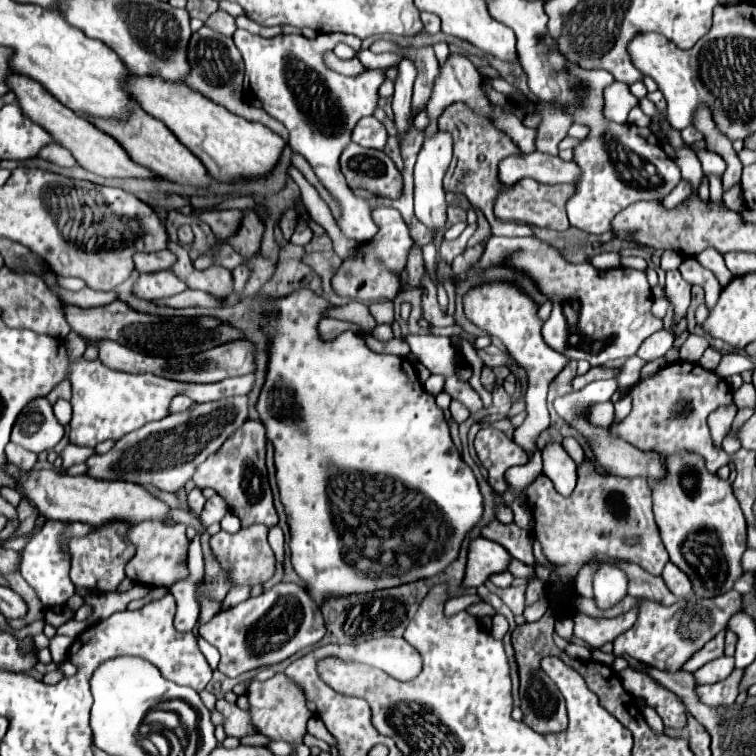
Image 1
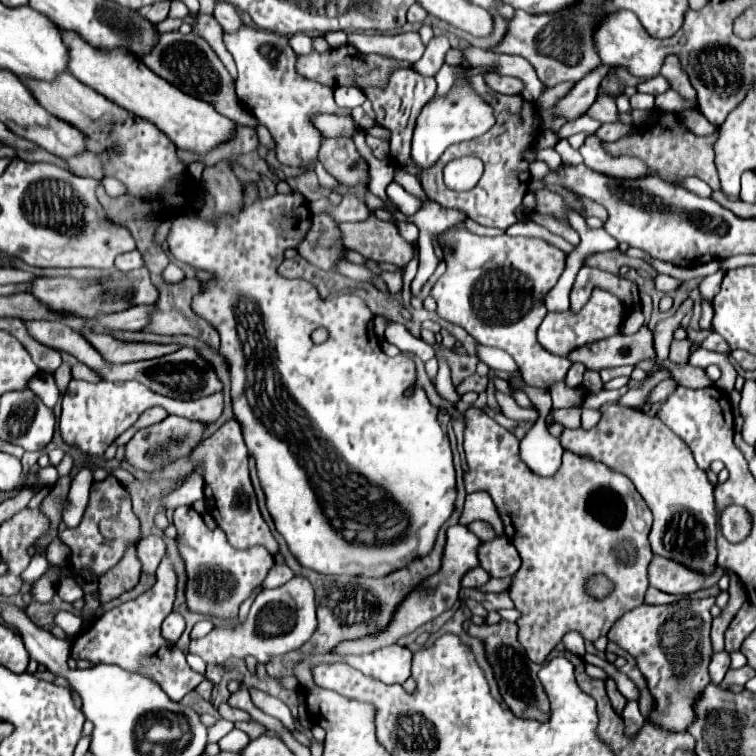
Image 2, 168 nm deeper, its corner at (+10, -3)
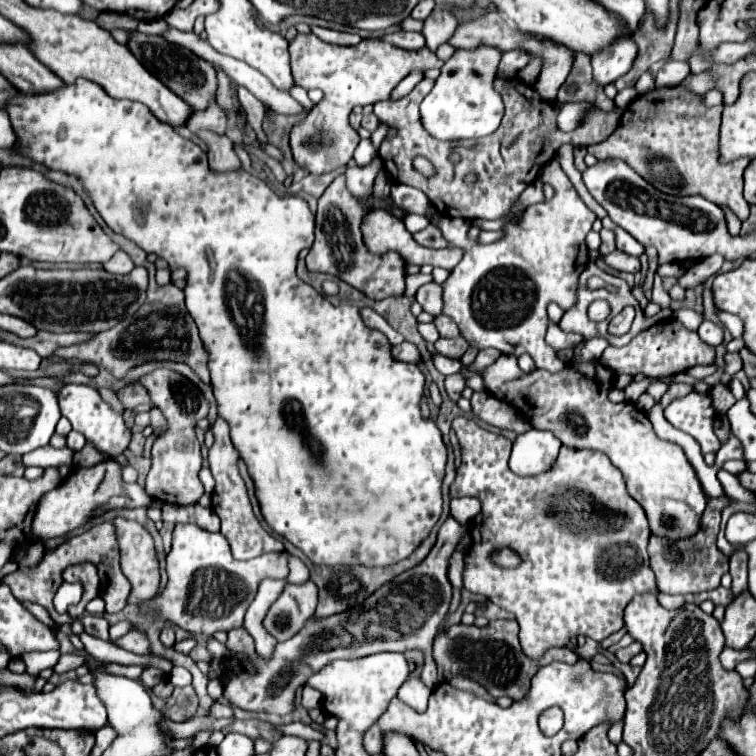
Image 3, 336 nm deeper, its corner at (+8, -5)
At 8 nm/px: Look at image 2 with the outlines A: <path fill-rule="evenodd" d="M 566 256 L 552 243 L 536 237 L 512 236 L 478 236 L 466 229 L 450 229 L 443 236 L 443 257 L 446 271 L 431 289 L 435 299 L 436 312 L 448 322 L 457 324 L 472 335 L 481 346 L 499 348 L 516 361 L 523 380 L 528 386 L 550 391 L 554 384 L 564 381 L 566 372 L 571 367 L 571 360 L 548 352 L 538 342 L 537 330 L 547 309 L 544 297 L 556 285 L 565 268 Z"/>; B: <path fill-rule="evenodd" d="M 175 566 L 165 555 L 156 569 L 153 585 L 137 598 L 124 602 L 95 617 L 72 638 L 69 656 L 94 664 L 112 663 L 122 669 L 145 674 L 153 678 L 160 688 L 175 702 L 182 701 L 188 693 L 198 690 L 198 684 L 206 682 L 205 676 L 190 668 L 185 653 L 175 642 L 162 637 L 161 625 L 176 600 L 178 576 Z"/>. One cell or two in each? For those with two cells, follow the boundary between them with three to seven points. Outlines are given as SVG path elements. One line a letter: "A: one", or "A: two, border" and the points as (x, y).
A: one
B: one

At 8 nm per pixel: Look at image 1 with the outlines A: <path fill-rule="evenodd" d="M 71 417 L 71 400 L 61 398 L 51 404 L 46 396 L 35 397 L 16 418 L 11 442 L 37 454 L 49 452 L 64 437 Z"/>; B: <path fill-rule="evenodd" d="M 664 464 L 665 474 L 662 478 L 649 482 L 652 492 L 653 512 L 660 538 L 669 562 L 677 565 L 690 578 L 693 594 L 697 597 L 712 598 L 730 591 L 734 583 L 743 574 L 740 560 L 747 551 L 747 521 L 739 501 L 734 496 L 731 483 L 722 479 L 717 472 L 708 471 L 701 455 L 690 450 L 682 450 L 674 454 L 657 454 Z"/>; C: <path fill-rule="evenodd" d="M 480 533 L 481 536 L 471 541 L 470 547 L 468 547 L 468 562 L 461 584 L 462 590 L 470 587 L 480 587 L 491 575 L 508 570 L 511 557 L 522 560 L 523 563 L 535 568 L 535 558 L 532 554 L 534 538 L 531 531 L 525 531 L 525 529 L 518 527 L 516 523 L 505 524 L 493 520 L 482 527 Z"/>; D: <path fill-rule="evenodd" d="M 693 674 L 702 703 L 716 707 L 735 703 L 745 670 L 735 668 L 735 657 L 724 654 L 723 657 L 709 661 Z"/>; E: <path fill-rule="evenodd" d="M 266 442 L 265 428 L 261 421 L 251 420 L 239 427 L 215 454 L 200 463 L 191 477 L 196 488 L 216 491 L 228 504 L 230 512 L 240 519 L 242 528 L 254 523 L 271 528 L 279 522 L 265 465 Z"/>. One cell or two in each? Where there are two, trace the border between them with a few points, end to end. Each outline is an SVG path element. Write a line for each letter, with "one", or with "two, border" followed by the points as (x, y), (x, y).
A: two, border (53, 404), (53, 415), (67, 427)
B: one
C: two, border (480, 536), (494, 540), (511, 556)
D: two, border (735, 668), (721, 680), (697, 686)
E: one

